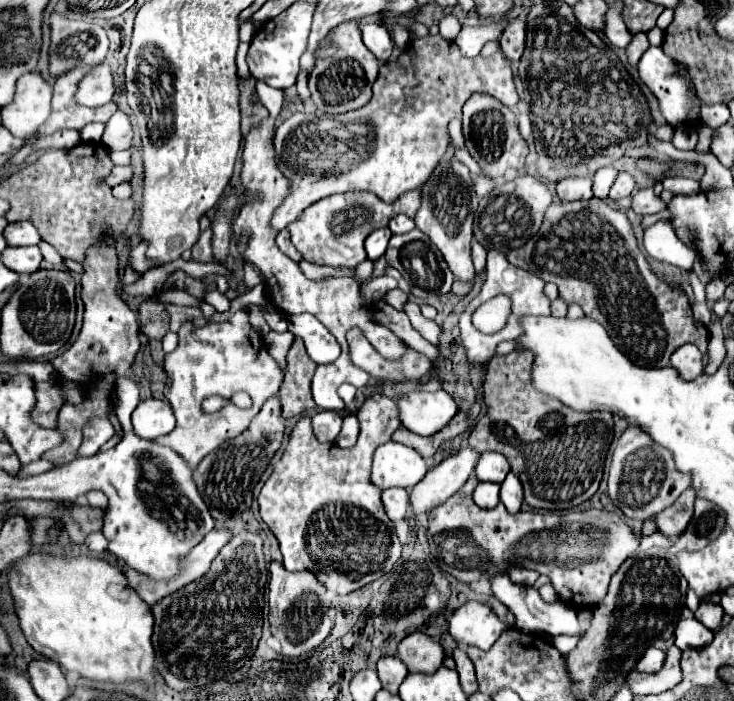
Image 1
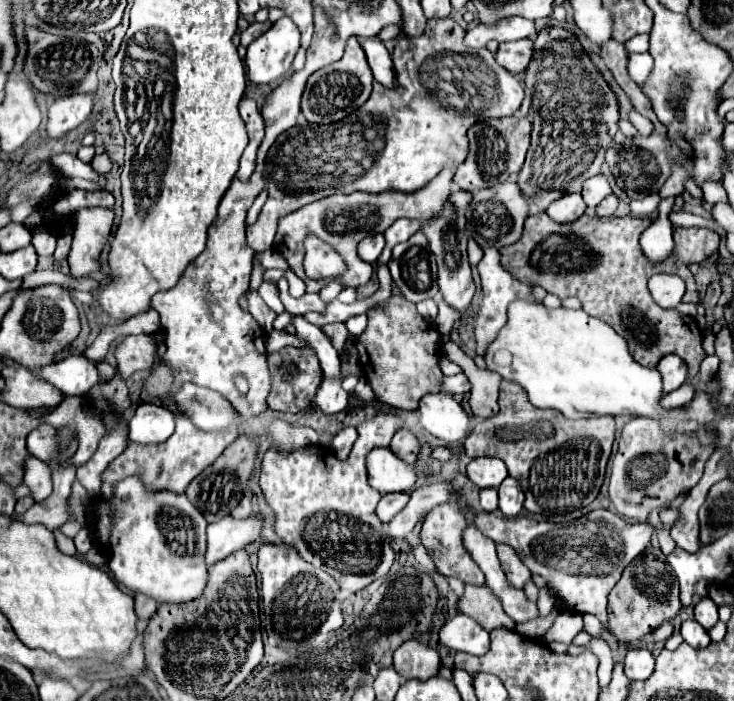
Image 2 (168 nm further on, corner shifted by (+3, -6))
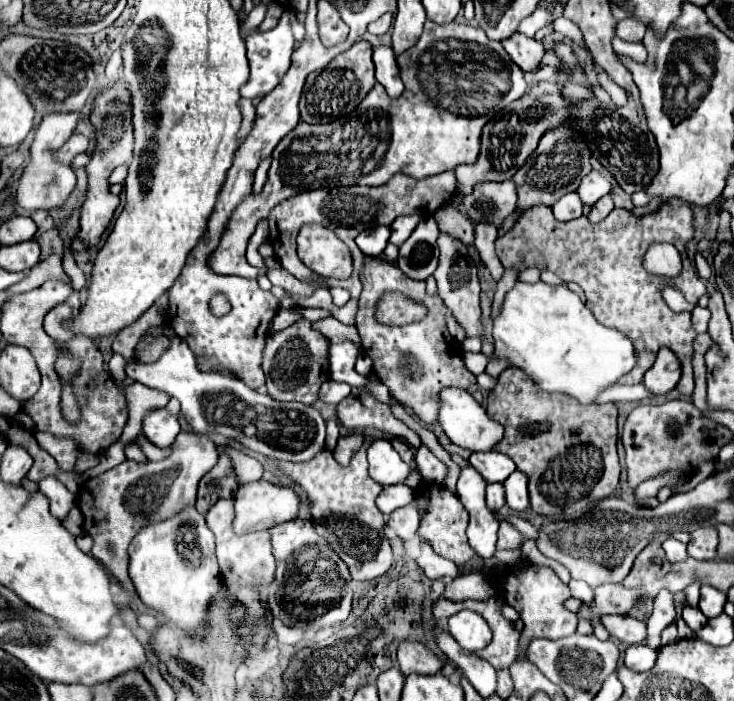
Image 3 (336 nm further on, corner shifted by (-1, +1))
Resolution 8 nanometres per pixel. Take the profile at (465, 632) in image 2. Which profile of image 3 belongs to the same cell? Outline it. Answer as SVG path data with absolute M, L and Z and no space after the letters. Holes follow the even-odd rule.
M462 610L454 616L450 616L448 632L468 652L478 652L478 650L486 648L492 640L492 632L490 632L486 620L482 620L482 616L474 614L470 610Z

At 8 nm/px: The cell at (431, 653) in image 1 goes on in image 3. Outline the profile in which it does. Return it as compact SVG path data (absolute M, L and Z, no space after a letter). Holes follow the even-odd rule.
M402 642L398 646L398 664L404 676L408 674L436 674L442 668L442 660L430 652L422 642Z

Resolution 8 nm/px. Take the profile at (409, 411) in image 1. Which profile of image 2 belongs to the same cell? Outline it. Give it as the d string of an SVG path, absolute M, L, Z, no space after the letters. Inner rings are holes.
M446 393L424 395L418 403L418 413L420 425L448 445L458 443L468 435L470 419L466 411L460 407L460 403L454 401L452 395Z

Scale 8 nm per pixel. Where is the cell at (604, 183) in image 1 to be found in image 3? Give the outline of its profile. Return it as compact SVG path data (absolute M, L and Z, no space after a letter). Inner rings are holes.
M592 170L590 174L586 174L584 178L582 178L582 182L580 182L580 186L578 186L578 196L580 196L580 200L582 200L582 204L586 204L586 206L592 206L592 204L596 204L602 196L606 196L608 192L610 192L610 182L602 176L602 174L598 174L596 170Z

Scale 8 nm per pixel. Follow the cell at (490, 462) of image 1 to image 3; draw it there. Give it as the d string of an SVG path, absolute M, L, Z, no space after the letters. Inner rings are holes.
M496 450L474 452L474 454L470 454L468 460L488 484L504 482L516 470L516 464L506 454L496 452Z

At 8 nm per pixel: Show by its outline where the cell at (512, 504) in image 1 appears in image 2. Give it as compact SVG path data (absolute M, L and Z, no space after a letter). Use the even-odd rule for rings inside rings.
M506 477L502 481L502 485L498 487L498 495L500 495L500 511L504 513L504 517L516 517L522 511L524 505L524 493L518 485L518 481L514 481L512 477Z

